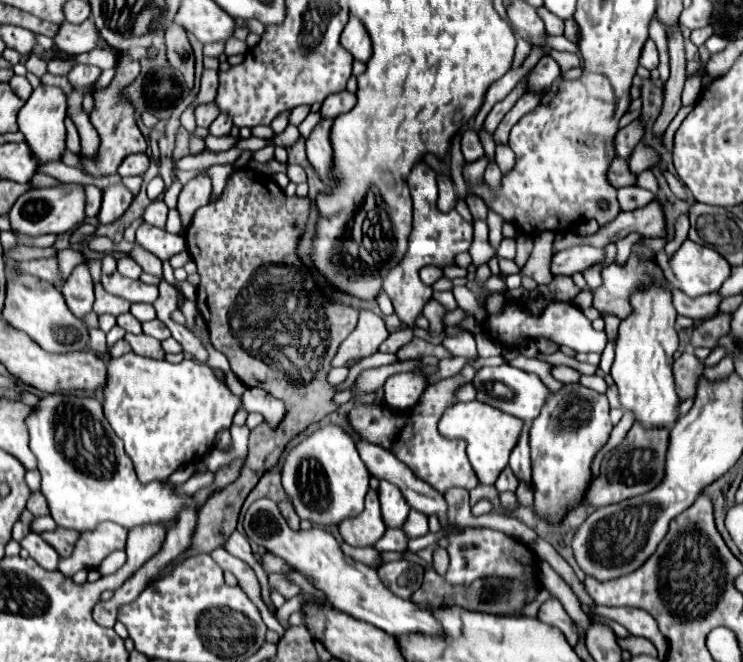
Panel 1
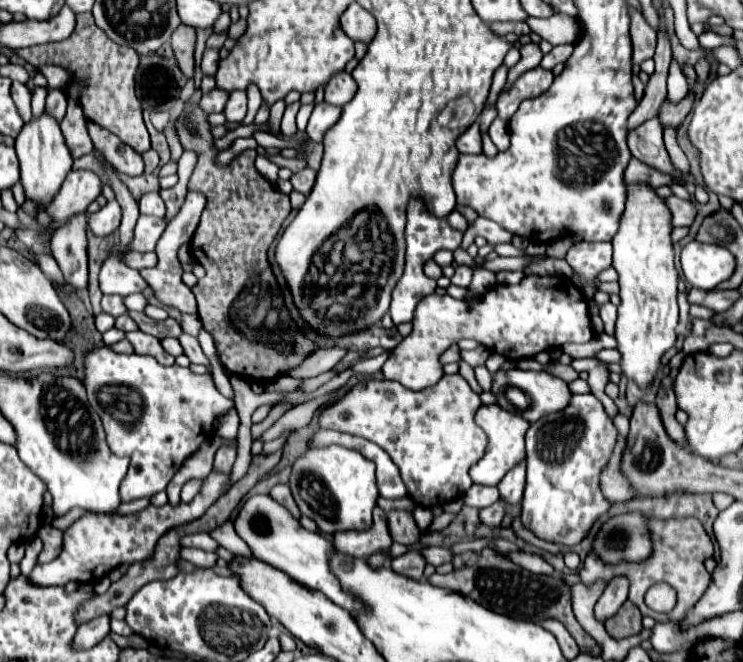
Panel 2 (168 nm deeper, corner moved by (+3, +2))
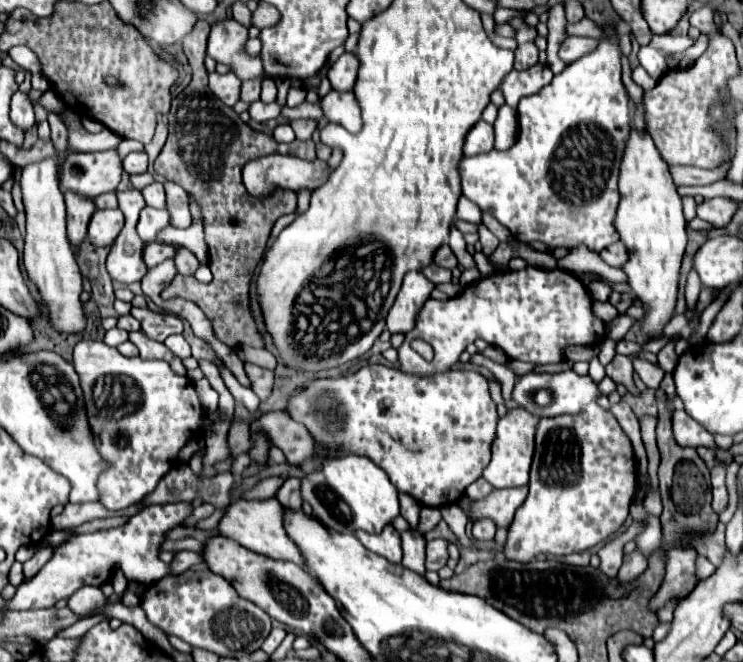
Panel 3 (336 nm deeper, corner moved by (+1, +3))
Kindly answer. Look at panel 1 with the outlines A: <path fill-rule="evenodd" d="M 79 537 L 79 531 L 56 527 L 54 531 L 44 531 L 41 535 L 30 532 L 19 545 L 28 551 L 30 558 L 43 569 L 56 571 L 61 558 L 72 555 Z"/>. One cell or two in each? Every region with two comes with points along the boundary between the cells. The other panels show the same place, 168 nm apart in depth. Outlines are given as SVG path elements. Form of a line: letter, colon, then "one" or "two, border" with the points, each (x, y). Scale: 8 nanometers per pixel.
A: two, border (41, 535), (51, 546), (61, 557)

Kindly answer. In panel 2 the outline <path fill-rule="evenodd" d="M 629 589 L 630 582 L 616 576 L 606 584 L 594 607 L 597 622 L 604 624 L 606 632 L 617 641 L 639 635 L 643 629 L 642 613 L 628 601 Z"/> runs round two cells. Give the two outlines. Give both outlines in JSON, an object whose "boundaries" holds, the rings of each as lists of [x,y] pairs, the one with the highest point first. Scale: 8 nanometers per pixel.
{"boundaries":[[[[616,576],[608,582],[597,600],[594,607],[594,614],[597,622],[604,624],[605,620],[618,613],[620,607],[628,600],[630,582],[624,576]]],[[[626,600],[618,613],[604,621],[606,632],[617,641],[639,635],[643,629],[642,613],[634,603]]]]}

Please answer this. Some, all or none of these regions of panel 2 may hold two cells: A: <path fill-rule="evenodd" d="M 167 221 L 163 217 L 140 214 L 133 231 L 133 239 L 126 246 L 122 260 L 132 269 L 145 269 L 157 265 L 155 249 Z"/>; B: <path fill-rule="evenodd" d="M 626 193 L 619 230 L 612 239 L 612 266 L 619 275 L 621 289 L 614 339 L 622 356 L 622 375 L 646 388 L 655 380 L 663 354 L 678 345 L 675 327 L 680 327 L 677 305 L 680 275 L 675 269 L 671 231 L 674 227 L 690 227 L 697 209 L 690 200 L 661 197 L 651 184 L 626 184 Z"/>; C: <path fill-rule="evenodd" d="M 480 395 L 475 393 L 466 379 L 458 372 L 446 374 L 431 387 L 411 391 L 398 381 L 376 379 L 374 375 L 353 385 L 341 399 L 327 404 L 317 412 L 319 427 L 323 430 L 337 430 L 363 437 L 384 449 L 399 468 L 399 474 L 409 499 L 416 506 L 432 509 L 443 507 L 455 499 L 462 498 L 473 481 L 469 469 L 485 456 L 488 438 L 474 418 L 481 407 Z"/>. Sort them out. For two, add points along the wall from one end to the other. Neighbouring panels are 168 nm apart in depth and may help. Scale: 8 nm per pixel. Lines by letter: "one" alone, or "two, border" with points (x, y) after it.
A: two, border (125, 250), (139, 251), (153, 252)
B: two, border (666, 198), (665, 207), (669, 211), (674, 226)
C: one

